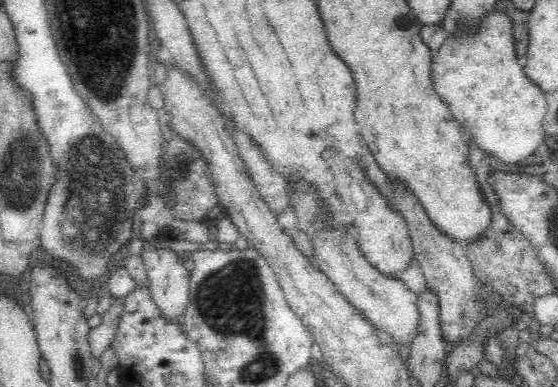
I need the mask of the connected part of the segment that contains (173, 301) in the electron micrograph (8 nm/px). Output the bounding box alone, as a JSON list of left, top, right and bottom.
[141,242,190,323]

